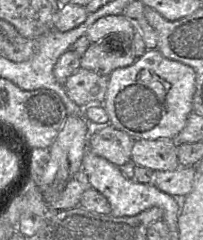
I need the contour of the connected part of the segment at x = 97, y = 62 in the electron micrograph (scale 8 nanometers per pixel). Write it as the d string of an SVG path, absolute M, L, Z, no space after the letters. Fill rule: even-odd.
M109 40L105 42L107 46L106 44L103 46L103 43L91 44L81 57L80 67L108 77L115 69L132 65L137 60L133 43L125 41L127 46L119 50L118 54L108 52L108 49L114 45L114 42Z

